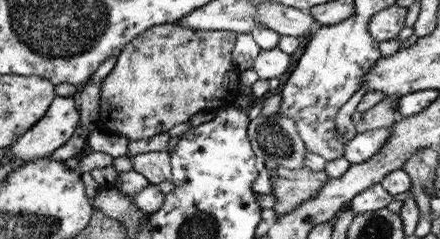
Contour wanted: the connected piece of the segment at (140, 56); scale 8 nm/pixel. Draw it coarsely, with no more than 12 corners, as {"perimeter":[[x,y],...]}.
{"perimeter":[[157,25],[99,88],[139,141],[232,106],[236,32]]}

